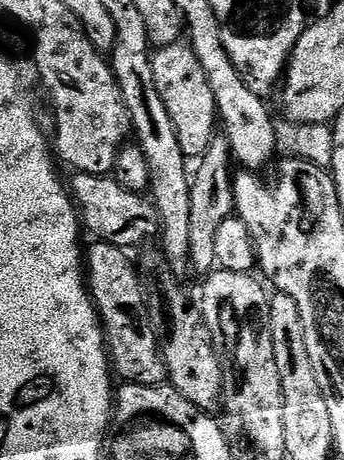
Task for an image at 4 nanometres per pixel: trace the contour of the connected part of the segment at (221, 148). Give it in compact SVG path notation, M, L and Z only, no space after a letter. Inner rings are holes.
M214 137L207 153L201 156L196 167L189 184L191 189L191 241L193 242L191 271L194 276L197 274L205 277L217 267L215 233L218 232L219 225L223 225L223 221L231 218L235 211L233 202L235 160L227 138Z

